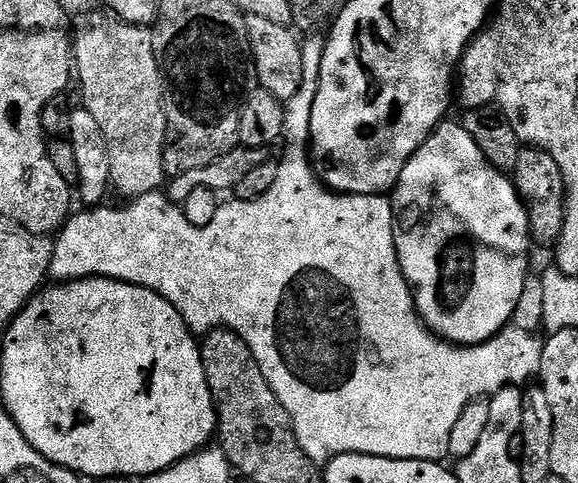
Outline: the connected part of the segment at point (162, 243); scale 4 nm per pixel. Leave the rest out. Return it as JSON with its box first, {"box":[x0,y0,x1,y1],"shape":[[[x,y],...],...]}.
{"box":[49,33,530,461],"shape":[[[313,33],[308,36],[301,44],[301,52],[303,53],[303,81],[299,85],[299,89],[295,93],[295,97],[291,97],[284,104],[285,109],[285,134],[283,136],[283,144],[285,143],[285,156],[280,156],[277,168],[279,173],[275,177],[275,185],[271,185],[271,189],[267,189],[267,193],[263,193],[263,197],[258,199],[237,199],[233,203],[222,202],[218,206],[215,213],[215,221],[211,221],[211,225],[203,225],[196,227],[191,225],[191,221],[187,221],[184,210],[178,204],[172,203],[168,194],[162,193],[160,190],[148,191],[146,195],[139,195],[128,200],[126,207],[109,207],[110,205],[98,205],[92,209],[81,209],[81,212],[70,214],[65,220],[64,227],[56,232],[55,242],[53,244],[53,256],[51,257],[51,265],[49,266],[49,275],[57,281],[68,281],[71,279],[118,279],[124,283],[134,283],[140,287],[151,289],[155,293],[159,293],[167,302],[169,302],[177,312],[183,317],[183,321],[189,326],[190,331],[194,336],[204,337],[211,331],[217,330],[218,327],[226,327],[229,331],[234,331],[239,337],[243,337],[243,341],[247,341],[247,349],[251,349],[251,353],[255,357],[255,361],[259,361],[259,369],[263,369],[263,377],[267,377],[267,385],[271,385],[271,389],[275,393],[275,397],[279,397],[279,401],[283,405],[283,409],[287,409],[289,420],[293,423],[293,432],[297,435],[299,445],[307,453],[307,457],[314,461],[328,461],[335,458],[337,455],[346,455],[347,453],[359,453],[360,455],[374,455],[375,457],[391,457],[392,459],[432,459],[441,461],[449,455],[449,442],[451,441],[451,429],[455,429],[455,421],[459,421],[459,417],[463,414],[463,409],[467,409],[469,403],[475,403],[482,397],[491,397],[499,389],[504,387],[512,387],[520,384],[522,381],[521,375],[517,370],[524,365],[524,355],[528,353],[530,336],[526,332],[518,330],[503,330],[499,332],[494,339],[487,340],[486,343],[477,343],[473,347],[463,347],[455,343],[449,343],[446,339],[439,339],[428,327],[425,326],[423,320],[419,317],[417,307],[413,304],[413,295],[409,292],[407,281],[401,272],[399,265],[399,257],[395,249],[395,233],[393,232],[393,204],[385,195],[342,195],[335,191],[330,191],[324,183],[321,182],[318,174],[313,169],[312,162],[309,157],[309,125],[311,115],[311,105],[315,103],[315,93],[319,83],[319,69],[323,61],[323,53],[325,52],[325,39],[319,34]]]}

